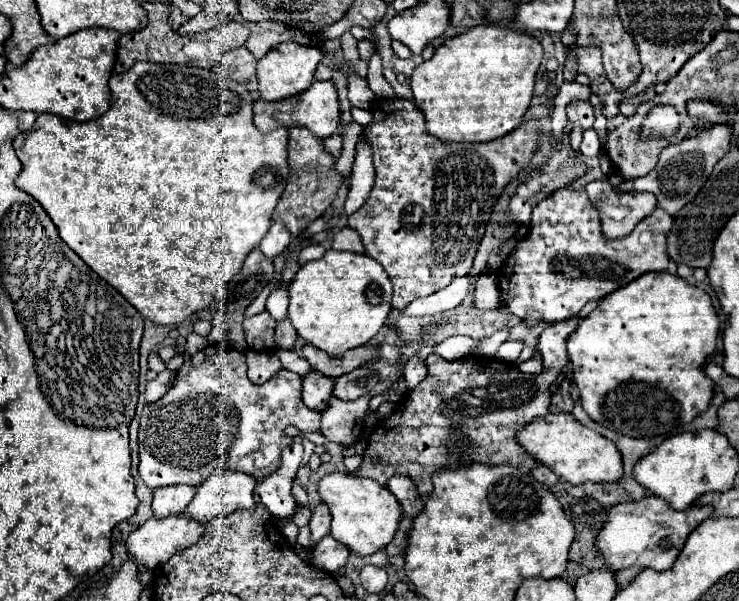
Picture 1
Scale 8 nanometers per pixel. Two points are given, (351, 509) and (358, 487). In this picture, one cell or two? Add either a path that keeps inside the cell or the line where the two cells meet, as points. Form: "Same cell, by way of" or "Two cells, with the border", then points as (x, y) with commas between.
Same cell, by way of (349, 497)

